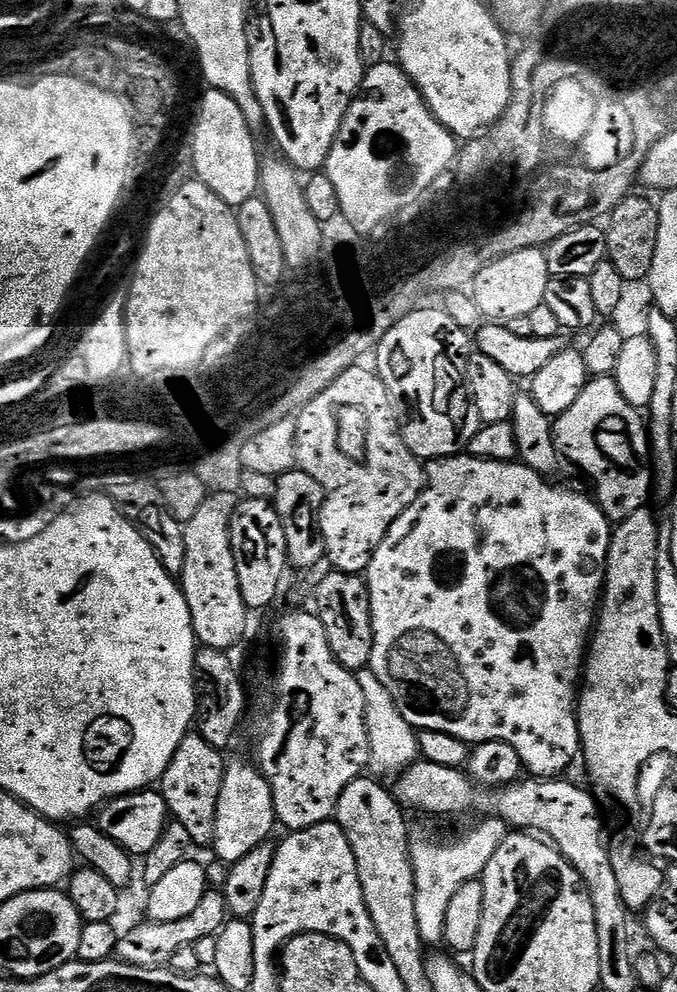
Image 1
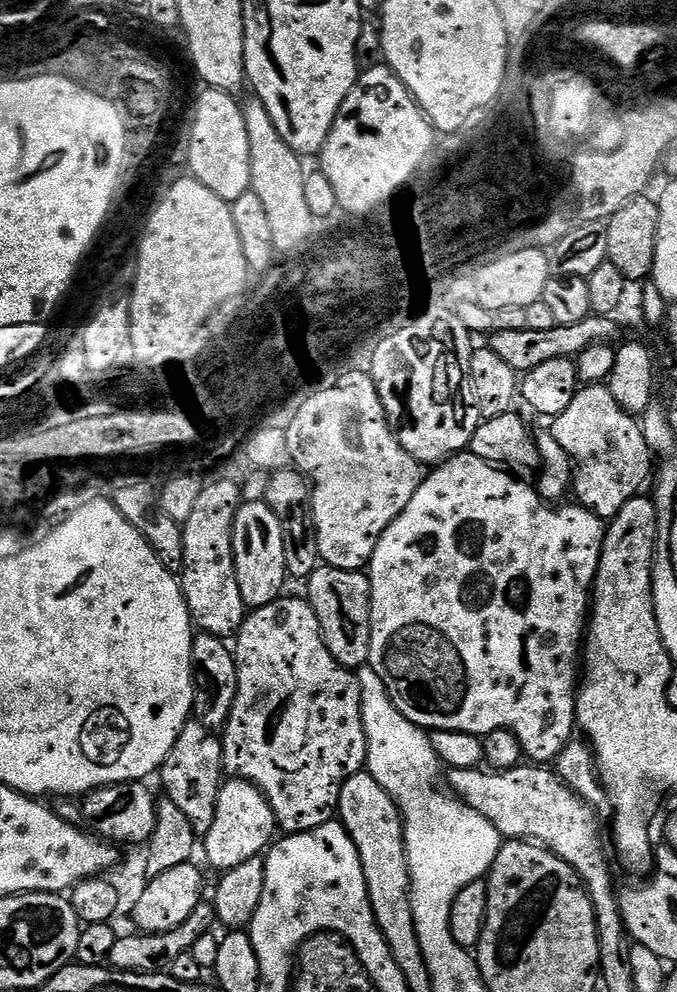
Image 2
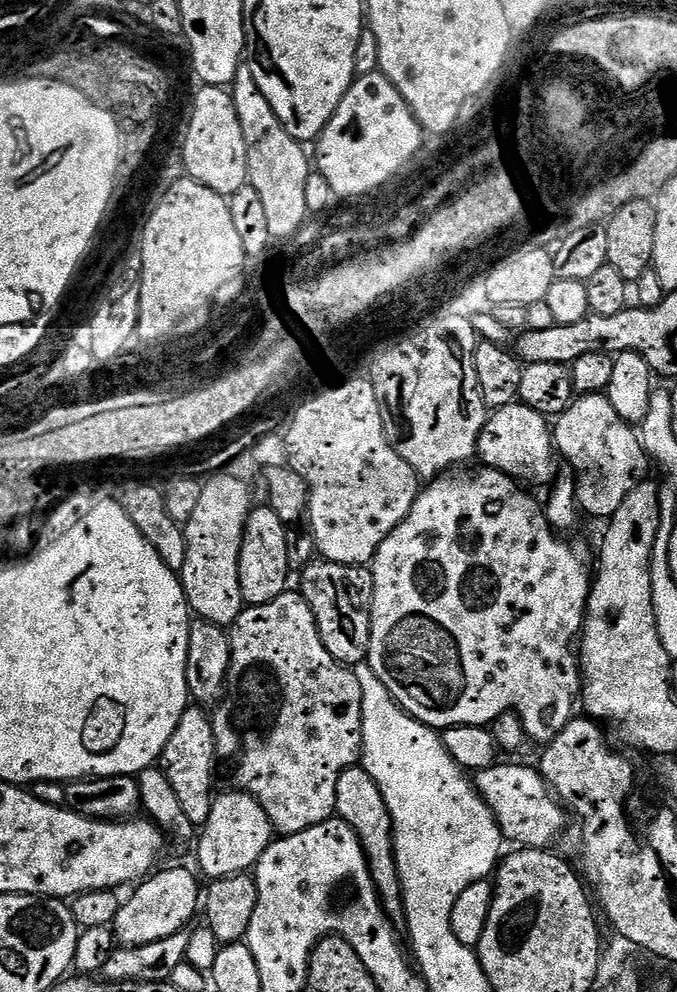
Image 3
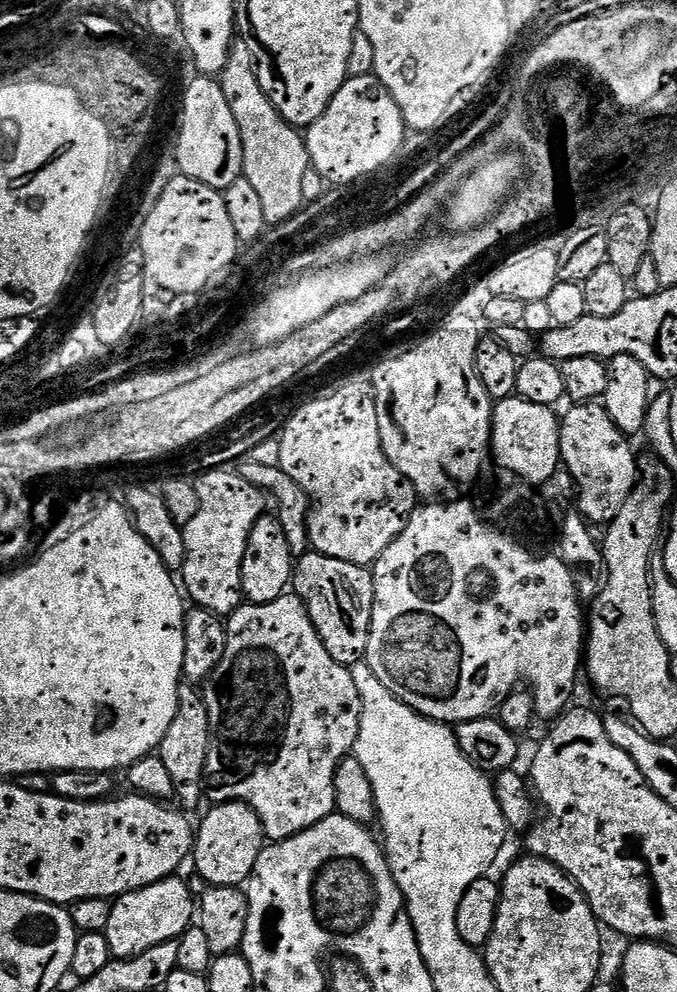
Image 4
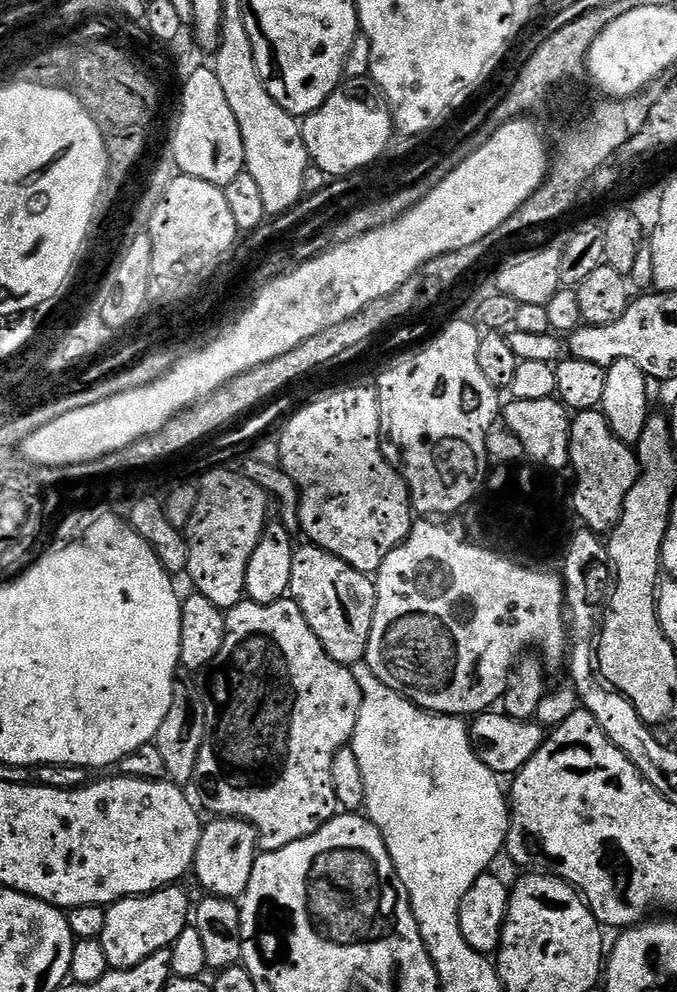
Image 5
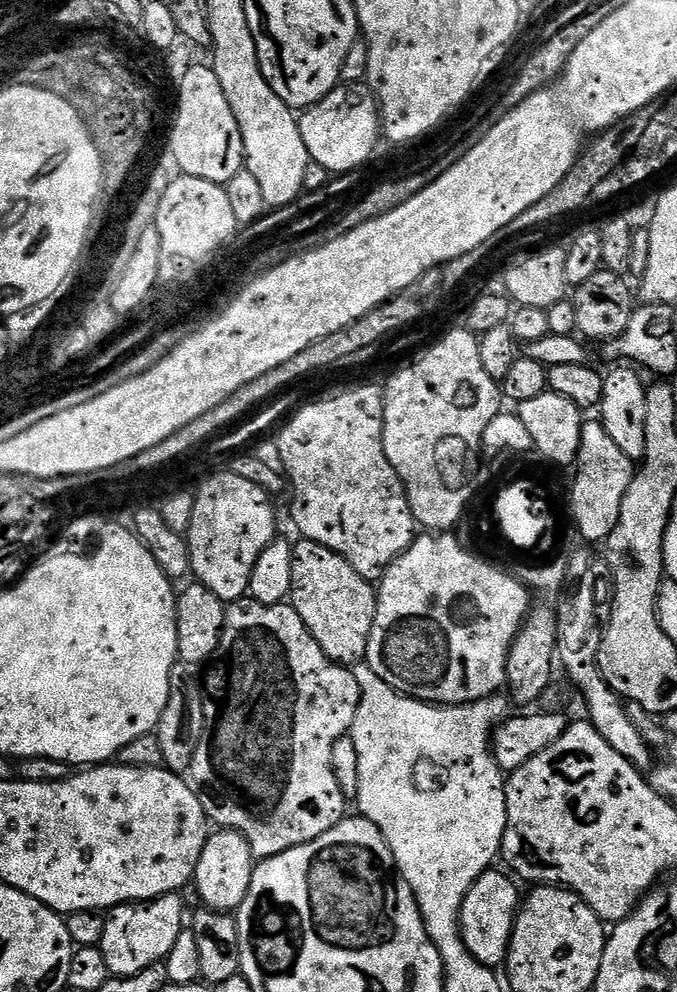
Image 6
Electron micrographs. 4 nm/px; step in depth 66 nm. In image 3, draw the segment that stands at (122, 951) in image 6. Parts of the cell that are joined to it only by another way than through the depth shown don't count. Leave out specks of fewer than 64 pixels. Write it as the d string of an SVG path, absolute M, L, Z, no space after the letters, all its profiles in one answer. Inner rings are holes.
M168 868L165 872L159 872L137 883L136 893L121 903L114 925L117 941L121 945L137 948L162 938L170 938L170 934L175 932L183 932L188 926L184 924L190 923L192 915L201 907L202 884L200 888L195 871L192 873L188 868Z

